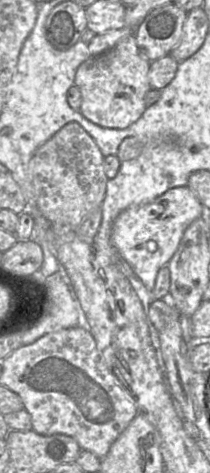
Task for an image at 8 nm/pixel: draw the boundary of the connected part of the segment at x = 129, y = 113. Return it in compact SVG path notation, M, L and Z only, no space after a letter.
M130 35L101 55L91 55L78 67L74 84L82 97L80 113L90 122L112 129L125 129L147 108L145 95L151 89L148 61L139 51L135 35Z

